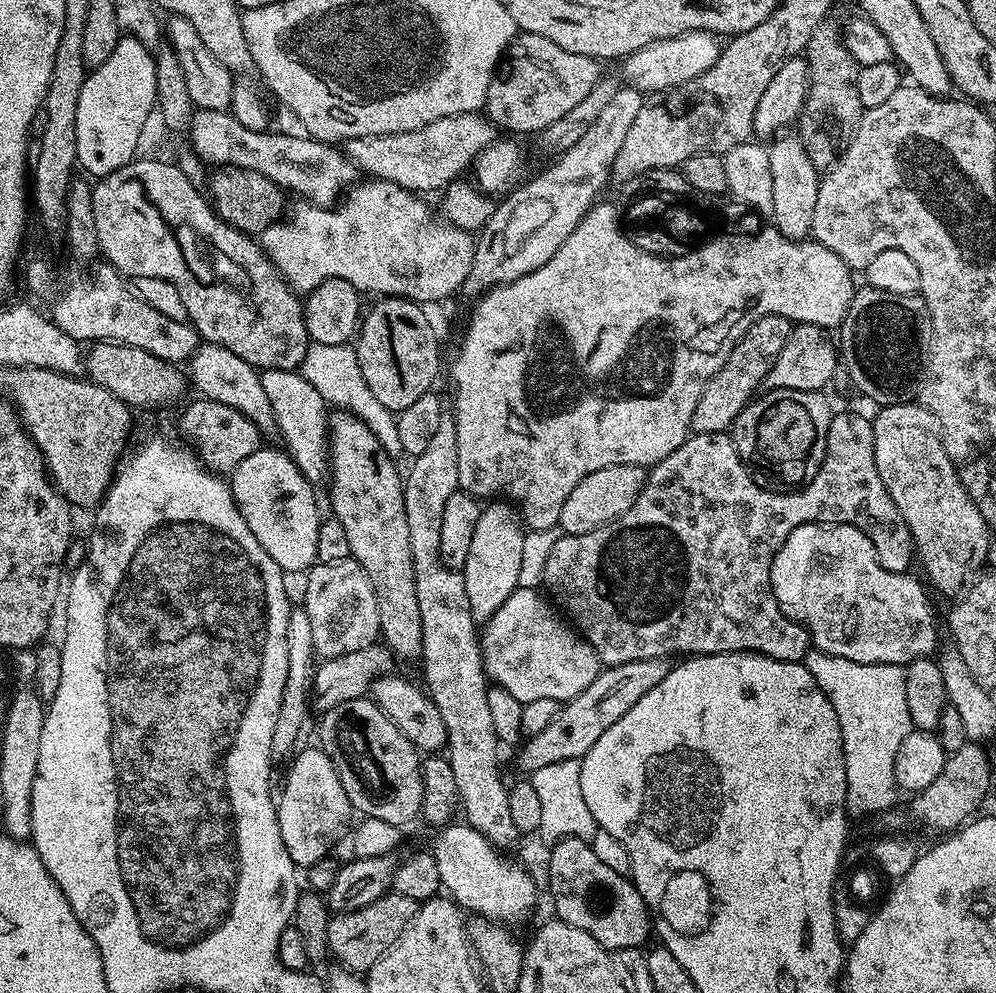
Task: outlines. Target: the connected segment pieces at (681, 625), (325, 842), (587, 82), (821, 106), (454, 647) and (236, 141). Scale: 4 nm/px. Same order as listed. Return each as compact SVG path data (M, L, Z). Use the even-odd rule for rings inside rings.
M837 411L830 422L826 450L818 474L814 474L812 480L795 490L773 490L758 482L756 477L748 471L747 464L738 454L736 444L728 432L698 432L689 435L688 440L682 442L682 446L678 446L678 450L674 450L666 458L651 465L643 490L638 494L634 506L630 506L630 510L626 510L626 514L622 514L614 522L610 522L598 530L590 530L590 534L556 536L553 549L546 558L542 584L544 588L548 587L547 595L559 605L563 615L571 621L576 631L600 655L600 663L604 666L622 662L638 662L642 658L658 658L659 656L669 658L684 658L689 654L709 656L715 652L760 652L770 658L800 662L810 651L810 637L808 631L801 624L786 618L786 614L782 614L772 593L770 570L774 562L774 554L778 554L778 550L782 546L782 542L786 542L790 530L803 524L849 524L854 526L858 530L862 530L862 534L866 534L866 538L870 538L870 542L878 554L878 562L882 562L882 566L886 566L886 570L908 572L911 569L912 560L914 564L912 535L902 514L898 514L898 506L894 506L886 486L882 486L882 478L878 478L878 466L874 462L874 430L869 417L859 416L856 412Z
M308 747L295 753L290 763L282 794L280 796L279 793L277 801L279 830L291 860L297 867L307 868L327 857L331 849L349 835L354 809L338 778L333 760L323 748Z
M517 31L486 90L483 115L497 129L538 134L578 106L602 77L600 68L601 61L586 58L586 54L570 54L570 50L562 50L542 34Z
M825 22L814 30L807 48L802 55L808 62L808 93L798 117L798 135L806 154L810 154L810 162L818 170L827 169L844 148L852 141L856 127L866 109L862 106L862 98L858 98L858 74L860 65L850 54L844 44L841 29L831 28Z
M451 415L438 422L434 439L406 468L404 505L406 527L410 530L410 554L414 562L414 582L418 594L418 610L422 610L423 687L428 697L442 710L446 722L448 743L446 755L460 795L459 807L466 823L489 840L492 847L507 850L518 839L510 815L508 788L496 765L496 731L490 719L486 694L490 677L484 670L484 655L480 652L480 637L476 619L470 614L470 598L466 598L463 571L448 568L440 557L442 546L442 514L446 502L460 486L458 482L458 430Z
M200 110L193 115L190 148L208 166L254 170L285 193L297 192L305 201L332 206L349 186L357 183L358 169L339 147L307 135L287 136L284 132L259 132L242 126L231 111Z

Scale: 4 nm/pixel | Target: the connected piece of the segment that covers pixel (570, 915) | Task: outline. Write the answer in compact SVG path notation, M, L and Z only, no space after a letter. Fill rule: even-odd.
M567 836L551 845L548 856L548 892L552 895L555 915L578 930L586 930L602 947L644 948L648 935L654 932L652 917L628 876L614 874L594 854L591 843L582 838Z

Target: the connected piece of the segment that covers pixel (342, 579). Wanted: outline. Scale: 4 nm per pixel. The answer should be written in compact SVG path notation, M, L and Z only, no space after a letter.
M349 558L342 562L330 562L329 564L315 563L308 569L306 579L308 581L304 584L302 606L306 610L306 618L310 618L317 657L327 658L342 654L354 654L354 650L362 650L381 639L378 602L374 594L374 586L370 582L366 570L362 570L358 561Z

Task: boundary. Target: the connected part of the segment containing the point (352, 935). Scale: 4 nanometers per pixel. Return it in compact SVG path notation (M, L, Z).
M389 890L384 893L382 898L370 902L370 906L335 913L328 922L328 951L331 959L333 961L336 959L335 963L339 967L346 968L350 972L367 974L370 966L374 966L374 962L378 962L378 958L382 954L386 954L386 950L390 950L390 946L394 946L394 942L398 942L398 938L406 930L410 918L414 918L417 907L418 902L414 898L406 898L406 894L398 894Z

